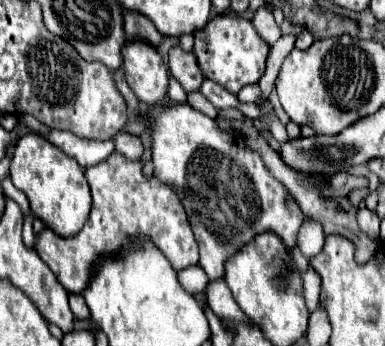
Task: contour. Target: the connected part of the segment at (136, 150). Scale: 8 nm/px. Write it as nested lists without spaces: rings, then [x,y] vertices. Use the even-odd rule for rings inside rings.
[[[118,132],[114,136],[114,146],[116,146],[116,152],[120,152],[128,160],[140,160],[140,156],[142,156],[142,142],[134,134]]]

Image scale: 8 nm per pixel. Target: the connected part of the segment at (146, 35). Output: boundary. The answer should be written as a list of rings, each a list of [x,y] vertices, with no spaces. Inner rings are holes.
[[[124,12],[124,32],[128,40],[144,38],[152,46],[158,46],[162,40],[156,26],[146,16],[140,16],[138,12]]]

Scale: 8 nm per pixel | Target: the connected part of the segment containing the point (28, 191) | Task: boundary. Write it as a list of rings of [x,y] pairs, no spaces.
[[[30,132],[18,138],[12,154],[10,178],[14,186],[26,194],[32,214],[38,216],[58,236],[72,236],[82,228],[84,222],[88,222],[92,196],[90,186],[84,178],[84,170],[78,166],[74,158],[66,156],[44,136]]]

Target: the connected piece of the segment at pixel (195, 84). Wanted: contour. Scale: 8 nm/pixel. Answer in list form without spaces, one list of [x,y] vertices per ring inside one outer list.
[[[174,46],[170,50],[168,68],[170,68],[170,74],[182,84],[186,92],[198,90],[204,80],[200,66],[196,64],[196,56],[192,52],[184,52],[180,46]]]

